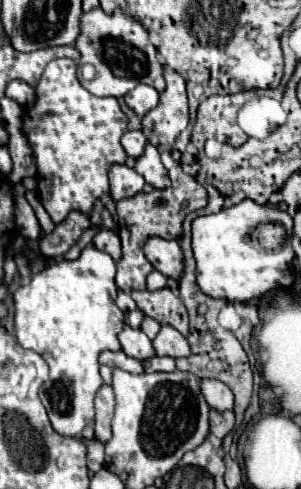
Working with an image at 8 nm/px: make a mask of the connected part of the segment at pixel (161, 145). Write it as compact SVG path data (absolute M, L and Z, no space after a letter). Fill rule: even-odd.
M164 67L166 91L160 103L142 119L142 133L160 153L172 151L176 137L188 127L188 97L184 79L170 67Z

